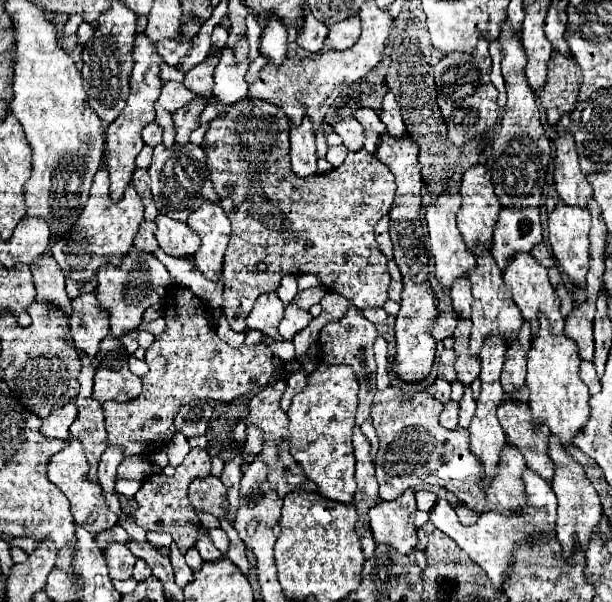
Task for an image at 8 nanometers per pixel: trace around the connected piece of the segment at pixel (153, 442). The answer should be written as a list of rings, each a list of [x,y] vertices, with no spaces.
[[[174,286],[168,292],[164,300],[164,320],[166,330],[154,338],[154,344],[144,356],[150,370],[142,376],[142,394],[128,404],[104,404],[108,444],[122,446],[124,456],[162,450],[176,432],[174,416],[184,404],[194,400],[230,402],[238,396],[258,392],[274,374],[270,346],[258,342],[254,346],[242,344],[232,348],[222,342],[210,324],[206,304],[188,288]]]

